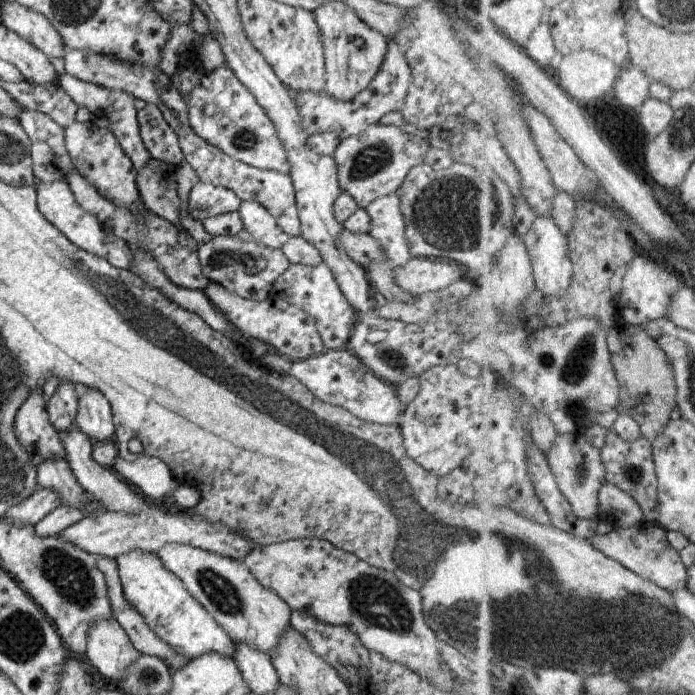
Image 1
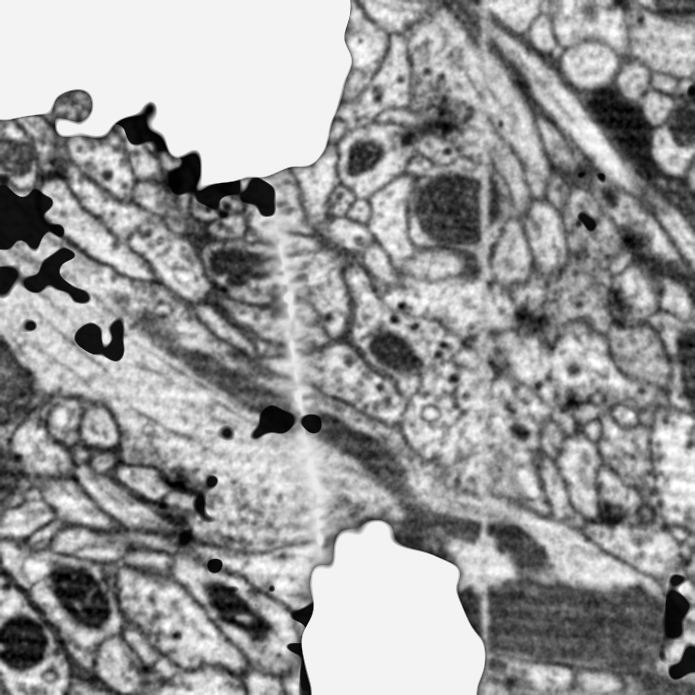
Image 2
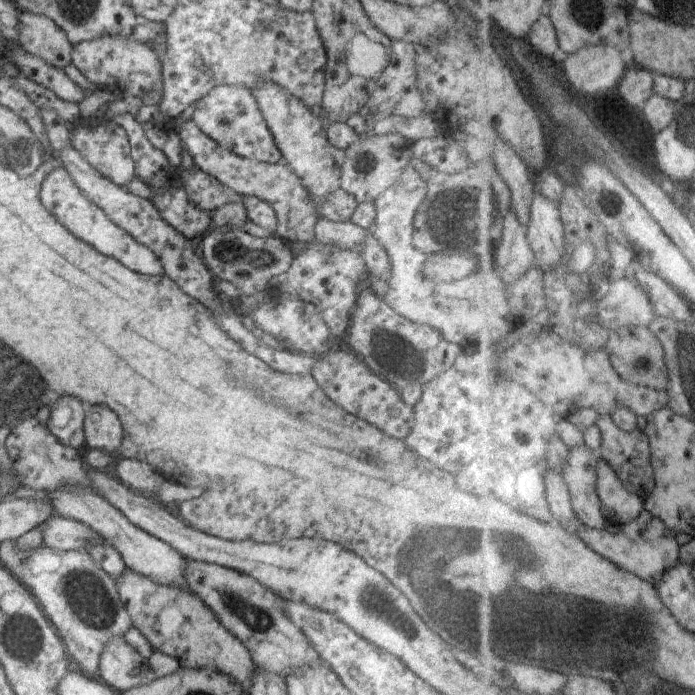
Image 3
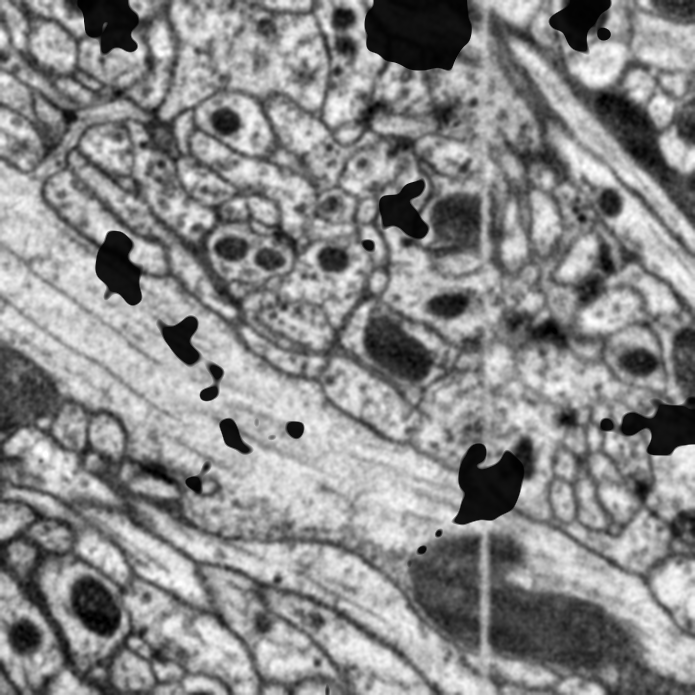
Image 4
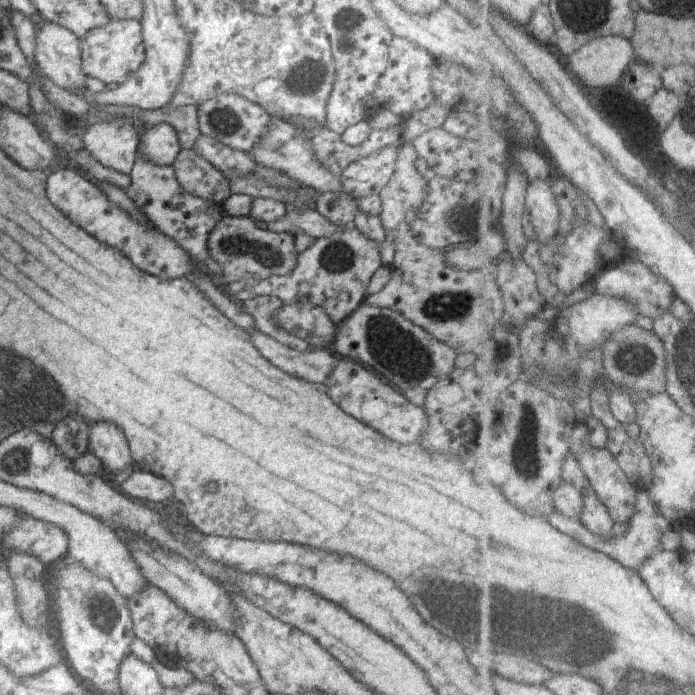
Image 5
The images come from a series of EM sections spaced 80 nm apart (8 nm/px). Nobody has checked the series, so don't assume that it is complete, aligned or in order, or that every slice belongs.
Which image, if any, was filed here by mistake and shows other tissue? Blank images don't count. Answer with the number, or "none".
none

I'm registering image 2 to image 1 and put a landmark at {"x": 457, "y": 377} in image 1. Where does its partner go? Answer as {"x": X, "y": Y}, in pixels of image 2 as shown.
{"x": 456, "y": 371}

